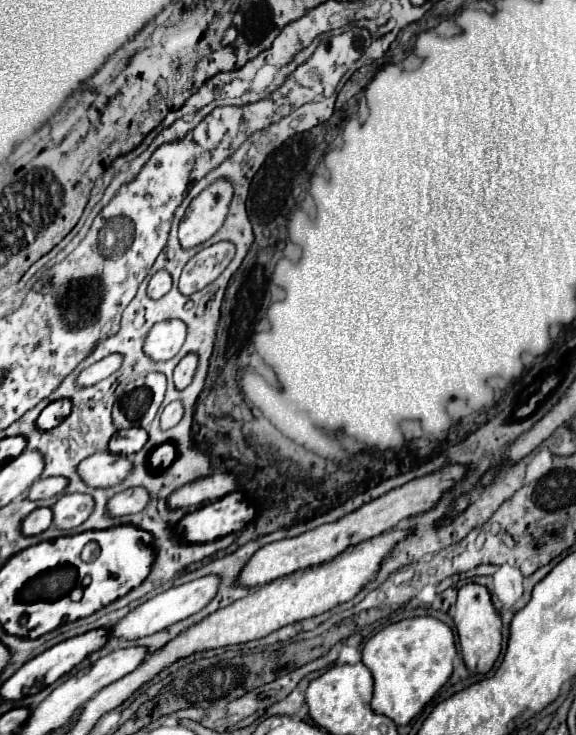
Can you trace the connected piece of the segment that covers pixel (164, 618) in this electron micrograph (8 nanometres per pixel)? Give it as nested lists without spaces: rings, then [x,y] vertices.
[[[205,576],[205,578],[199,578],[199,580],[193,580],[193,582],[187,582],[183,586],[175,586],[175,588],[169,588],[161,594],[157,594],[155,598],[143,602],[141,606],[137,606],[135,610],[131,610],[127,616],[123,616],[117,624],[113,624],[109,628],[109,638],[123,638],[123,640],[139,640],[139,638],[145,638],[145,636],[151,636],[179,620],[185,620],[187,616],[199,612],[199,608],[205,608],[211,600],[211,596],[215,596],[219,588],[219,576]]]

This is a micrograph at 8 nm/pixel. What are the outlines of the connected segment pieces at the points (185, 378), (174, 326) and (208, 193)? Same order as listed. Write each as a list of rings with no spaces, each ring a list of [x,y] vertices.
[[[187,354],[173,370],[173,384],[177,390],[183,390],[191,384],[193,380],[193,374],[195,374],[195,368],[197,368],[197,356],[195,354]]]
[[[163,320],[155,324],[145,336],[143,352],[155,362],[165,362],[179,352],[179,348],[183,346],[185,334],[187,334],[187,328],[181,320]]]
[[[217,180],[193,198],[179,224],[181,248],[189,250],[207,242],[223,226],[231,198],[233,188],[229,180]]]

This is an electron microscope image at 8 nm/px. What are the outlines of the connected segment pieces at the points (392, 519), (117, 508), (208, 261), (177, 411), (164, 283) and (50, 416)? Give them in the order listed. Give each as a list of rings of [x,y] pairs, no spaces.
[[[447,464],[427,476],[415,478],[411,482],[407,482],[401,488],[395,488],[387,494],[383,494],[381,498],[361,506],[359,510],[347,514],[345,518],[333,522],[333,524],[323,524],[315,530],[309,530],[297,538],[285,538],[279,542],[271,542],[265,544],[263,548],[259,548],[249,560],[247,564],[241,568],[239,576],[237,576],[237,584],[247,586],[247,588],[255,588],[255,586],[263,586],[267,582],[273,582],[281,576],[287,576],[295,570],[303,570],[321,562],[327,562],[331,558],[335,558],[339,552],[347,550],[349,546],[355,546],[363,540],[369,540],[373,536],[379,536],[391,528],[395,528],[401,520],[409,518],[409,516],[417,516],[423,512],[429,512],[431,508],[437,506],[437,502],[441,500],[441,496],[451,490],[457,482],[461,482],[467,474],[467,466],[461,464]]]
[[[129,488],[125,492],[115,494],[107,502],[107,514],[113,518],[137,514],[145,508],[145,504],[147,504],[147,490],[145,488]]]
[[[217,242],[197,252],[181,272],[177,286],[179,292],[183,296],[191,296],[197,290],[203,290],[207,284],[219,278],[219,274],[227,268],[233,256],[235,256],[235,246],[231,242]]]
[[[179,400],[165,406],[165,410],[161,414],[161,430],[173,428],[181,420],[181,416],[183,416],[183,404],[179,404]]]
[[[157,272],[153,274],[153,278],[149,280],[147,286],[147,296],[157,300],[161,296],[165,296],[171,290],[171,276],[167,276],[167,272]]]
[[[55,400],[55,402],[51,402],[43,408],[43,412],[39,414],[35,424],[37,424],[39,430],[51,430],[51,428],[59,426],[59,422],[63,418],[67,418],[69,412],[71,412],[71,402],[69,400]]]

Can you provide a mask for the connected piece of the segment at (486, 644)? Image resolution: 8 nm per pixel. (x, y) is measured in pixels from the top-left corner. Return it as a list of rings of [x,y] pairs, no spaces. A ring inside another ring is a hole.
[[[467,584],[459,590],[459,596],[455,603],[455,631],[458,635],[459,647],[465,666],[473,674],[487,674],[501,652],[501,618],[493,608],[491,596],[485,586],[479,584]]]

